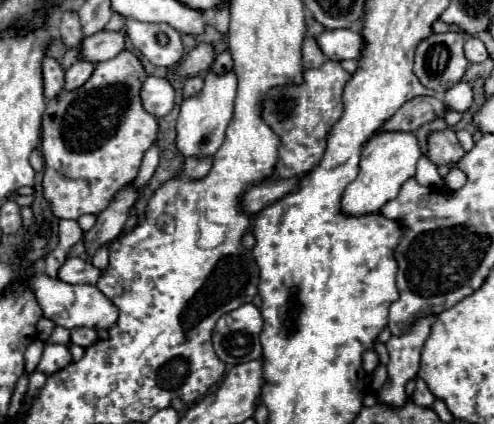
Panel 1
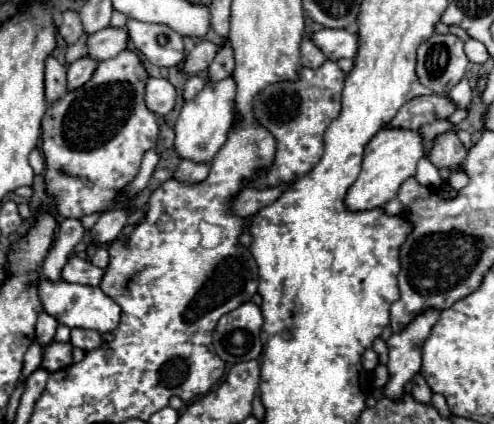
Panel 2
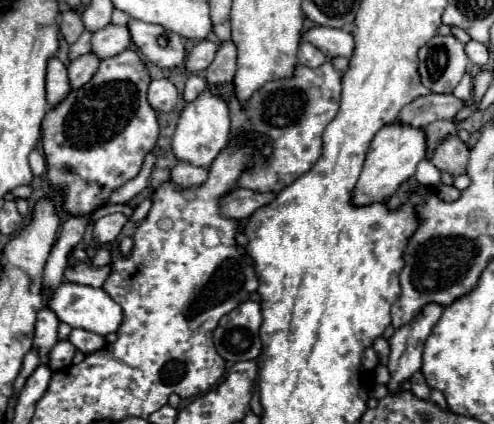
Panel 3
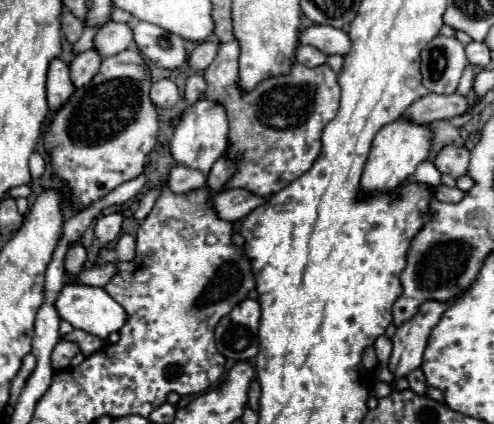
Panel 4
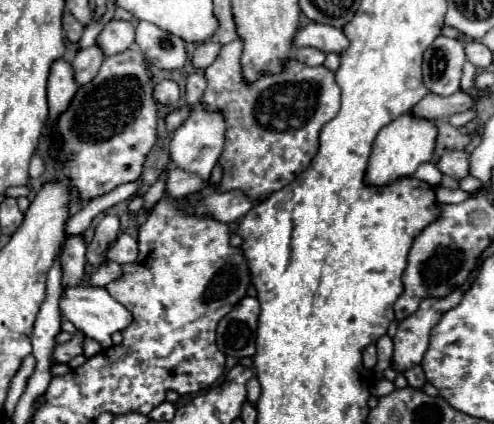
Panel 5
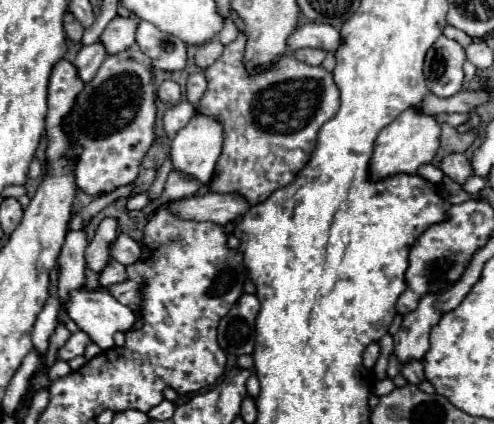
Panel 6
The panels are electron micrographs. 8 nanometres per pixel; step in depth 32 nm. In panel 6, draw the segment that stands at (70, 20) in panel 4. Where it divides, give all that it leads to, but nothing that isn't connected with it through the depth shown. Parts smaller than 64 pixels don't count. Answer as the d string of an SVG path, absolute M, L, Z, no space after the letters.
M66 12L66 16L64 16L64 30L66 30L66 36L74 42L78 42L82 38L82 32L84 32L82 24L70 12Z

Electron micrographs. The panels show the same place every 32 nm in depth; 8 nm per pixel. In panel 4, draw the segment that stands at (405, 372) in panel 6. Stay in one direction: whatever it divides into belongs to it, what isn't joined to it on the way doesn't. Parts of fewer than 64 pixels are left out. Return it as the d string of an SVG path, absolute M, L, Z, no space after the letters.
M418 368L418 370L414 370L412 374L408 374L408 382L410 382L410 388L416 392L416 394L420 394L420 396L426 396L426 378L424 378L424 374L422 374L422 370Z

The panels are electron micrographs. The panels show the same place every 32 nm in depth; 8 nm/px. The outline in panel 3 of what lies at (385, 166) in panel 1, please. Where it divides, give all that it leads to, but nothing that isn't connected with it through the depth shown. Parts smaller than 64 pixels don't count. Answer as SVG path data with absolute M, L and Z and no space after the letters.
M388 124L380 128L380 132L370 142L362 174L352 190L350 204L352 206L370 206L376 202L390 200L402 182L414 176L418 162L426 158L426 136L418 128L402 126L402 124Z

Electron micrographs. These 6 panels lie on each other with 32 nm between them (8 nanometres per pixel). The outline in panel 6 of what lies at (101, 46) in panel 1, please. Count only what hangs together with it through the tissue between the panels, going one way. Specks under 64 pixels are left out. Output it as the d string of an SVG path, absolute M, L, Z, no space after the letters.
M114 18L110 20L108 28L100 34L100 42L104 48L108 48L108 54L122 52L134 44L134 34L136 34L138 22L134 18Z

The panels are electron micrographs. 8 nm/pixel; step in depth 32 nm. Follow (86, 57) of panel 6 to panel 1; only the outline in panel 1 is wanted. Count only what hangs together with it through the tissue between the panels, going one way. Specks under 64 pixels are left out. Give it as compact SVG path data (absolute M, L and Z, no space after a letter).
M84 60L74 62L64 74L64 90L70 92L70 90L80 88L90 78L92 72L94 72L94 64L92 62L84 62Z

